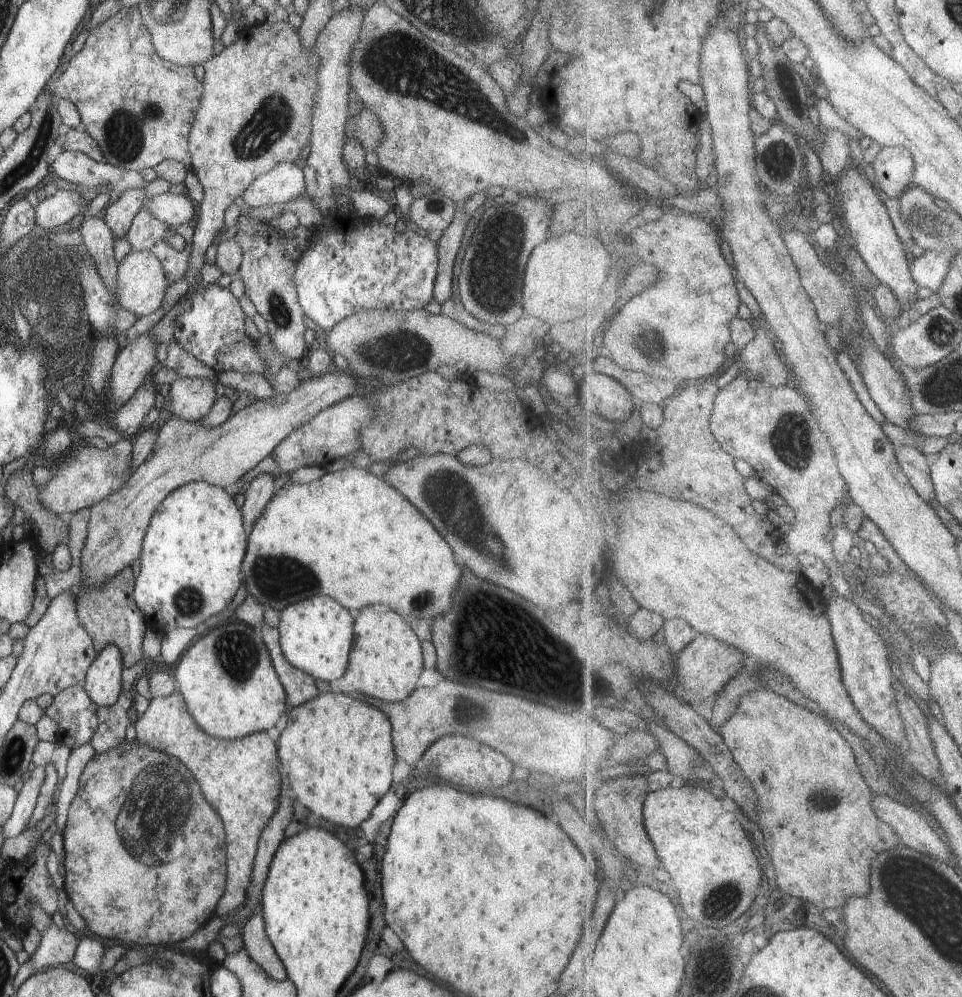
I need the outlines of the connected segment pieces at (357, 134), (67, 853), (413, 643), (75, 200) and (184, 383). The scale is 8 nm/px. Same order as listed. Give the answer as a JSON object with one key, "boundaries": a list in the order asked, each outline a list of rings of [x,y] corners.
{"boundaries":[[[[361,107],[349,114],[344,124],[344,136],[355,137],[364,146],[364,150],[374,150],[381,142],[384,130],[371,109]]],[[[133,739],[133,743],[129,744],[123,740],[118,742],[113,748],[107,749],[102,753],[94,753],[89,758],[87,764],[83,767],[81,774],[78,778],[78,789],[72,798],[72,802],[69,805],[66,814],[66,823],[62,832],[62,847],[64,863],[62,864],[65,870],[63,890],[66,893],[67,899],[72,902],[73,908],[78,912],[79,916],[83,918],[83,922],[89,930],[90,934],[100,936],[105,941],[113,942],[119,940],[119,942],[127,942],[129,940],[129,946],[131,944],[178,944],[182,940],[189,938],[197,928],[205,925],[213,916],[214,910],[219,898],[224,891],[226,881],[226,850],[225,850],[225,833],[222,825],[221,817],[215,812],[215,809],[211,808],[211,805],[205,800],[205,797],[200,791],[200,786],[197,784],[193,775],[189,772],[189,769],[179,762],[175,757],[165,754],[165,751],[158,751],[152,749],[149,745],[143,745],[138,743],[137,739]]],[[[369,605],[354,613],[352,647],[345,672],[338,678],[341,693],[353,693],[388,703],[405,700],[415,689],[422,667],[420,640],[409,623],[383,605]]],[[[57,190],[53,196],[48,196],[33,207],[33,227],[56,229],[69,223],[73,216],[84,212],[85,208],[86,201],[75,190]]],[[[180,377],[170,382],[166,397],[158,407],[167,409],[173,417],[184,421],[199,421],[215,402],[215,387],[204,377]]]]}

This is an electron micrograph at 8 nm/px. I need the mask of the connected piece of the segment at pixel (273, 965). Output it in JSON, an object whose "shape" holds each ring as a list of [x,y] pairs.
{"shape":[[[260,904],[258,910],[242,926],[241,934],[242,946],[255,964],[258,964],[269,977],[276,981],[287,979],[286,970],[266,937]]]}

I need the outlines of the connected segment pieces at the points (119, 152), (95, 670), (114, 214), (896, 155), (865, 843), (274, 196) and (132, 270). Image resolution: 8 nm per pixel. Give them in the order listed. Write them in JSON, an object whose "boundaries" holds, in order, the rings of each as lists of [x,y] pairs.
{"boundaries":[[[[137,5],[121,8],[101,25],[88,32],[83,48],[73,54],[65,72],[51,84],[51,100],[69,100],[77,110],[82,129],[97,144],[104,163],[127,171],[153,168],[171,158],[190,169],[188,135],[199,107],[202,84],[195,80],[194,68],[163,61],[151,44]]],[[[105,645],[87,667],[82,686],[99,707],[110,707],[122,690],[122,658],[115,645]]],[[[133,188],[125,190],[115,202],[111,202],[107,206],[102,220],[111,230],[113,240],[119,240],[119,238],[126,236],[129,226],[135,214],[141,209],[144,199],[144,188]]],[[[901,146],[885,147],[871,165],[879,189],[889,198],[901,200],[915,177],[916,163],[909,150]]],[[[767,688],[746,694],[742,698],[741,704],[738,705],[737,712],[719,728],[719,732],[725,739],[727,746],[731,749],[733,758],[741,765],[743,772],[747,775],[753,788],[759,795],[760,813],[757,822],[759,822],[760,830],[765,832],[764,852],[769,854],[772,859],[771,861],[777,878],[777,888],[790,897],[793,896],[810,902],[811,906],[817,908],[819,911],[827,910],[827,908],[834,908],[837,911],[841,911],[845,908],[846,902],[851,897],[867,896],[872,891],[873,861],[876,860],[881,852],[896,849],[902,842],[891,826],[888,826],[877,818],[871,802],[874,792],[869,788],[868,783],[865,782],[860,772],[860,767],[851,744],[831,724],[827,724],[820,715],[815,714],[809,708],[806,709],[805,707],[798,706],[798,704],[789,700],[786,696]]],[[[299,162],[278,163],[269,172],[253,178],[240,195],[243,205],[254,208],[284,204],[304,195],[304,175]]],[[[149,250],[130,251],[117,263],[114,298],[121,308],[133,314],[136,319],[149,315],[160,307],[166,288],[161,264],[153,254],[149,254]]]]}

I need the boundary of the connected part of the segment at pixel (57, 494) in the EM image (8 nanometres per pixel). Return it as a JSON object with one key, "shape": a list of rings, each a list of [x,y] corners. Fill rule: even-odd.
{"shape":[[[122,438],[114,444],[110,444],[106,449],[83,447],[65,465],[62,463],[66,455],[55,461],[45,462],[45,466],[57,470],[57,472],[43,488],[39,489],[36,486],[37,499],[46,509],[61,517],[89,508],[93,503],[99,502],[102,498],[119,490],[128,481],[130,461],[132,460],[132,443],[131,438]]]}

